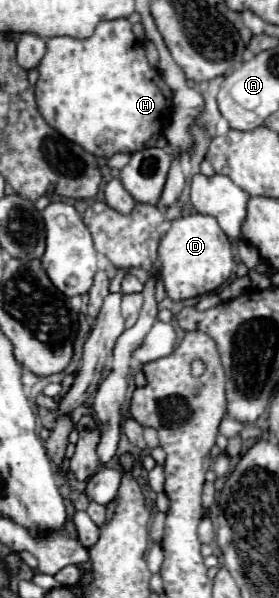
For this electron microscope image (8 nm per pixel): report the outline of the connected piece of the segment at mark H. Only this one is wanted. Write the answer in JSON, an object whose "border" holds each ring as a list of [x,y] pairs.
{"border":[[[120,18],[120,20],[106,20],[106,22],[100,22],[94,30],[94,34],[86,40],[78,40],[78,38],[48,38],[46,42],[46,56],[42,58],[42,62],[38,64],[38,82],[36,82],[36,102],[38,102],[38,110],[42,114],[42,118],[58,132],[62,134],[64,138],[68,138],[70,142],[76,142],[80,144],[84,150],[88,150],[90,154],[94,156],[100,156],[100,158],[110,158],[118,152],[136,152],[142,148],[142,144],[154,136],[154,134],[160,134],[162,128],[166,126],[166,120],[168,120],[168,114],[170,114],[170,102],[172,102],[172,90],[164,84],[162,76],[158,74],[156,68],[152,68],[148,62],[146,62],[146,56],[144,56],[144,48],[140,44],[140,40],[136,40],[136,36],[132,34],[132,24],[126,20],[126,18]]]}

